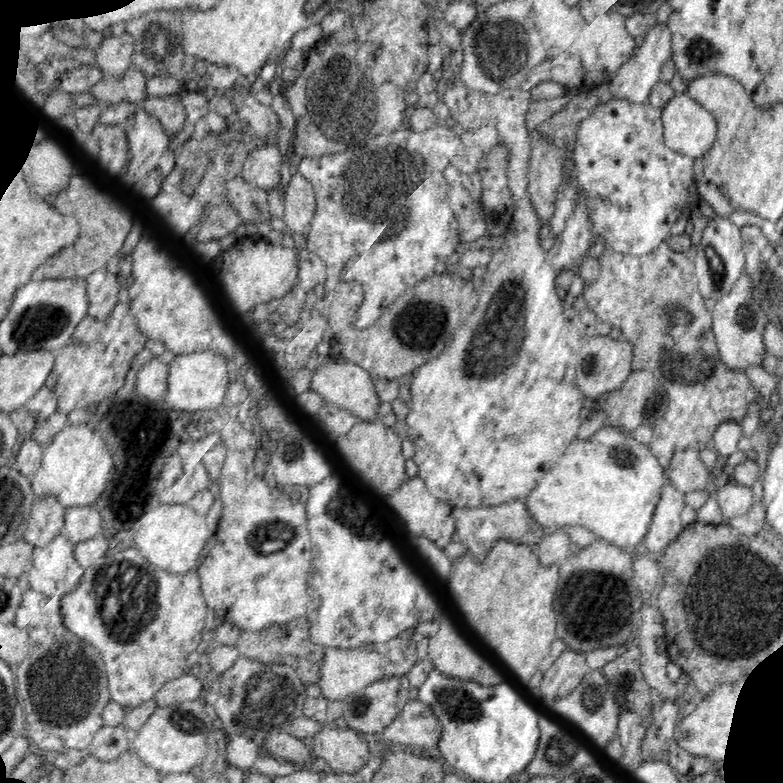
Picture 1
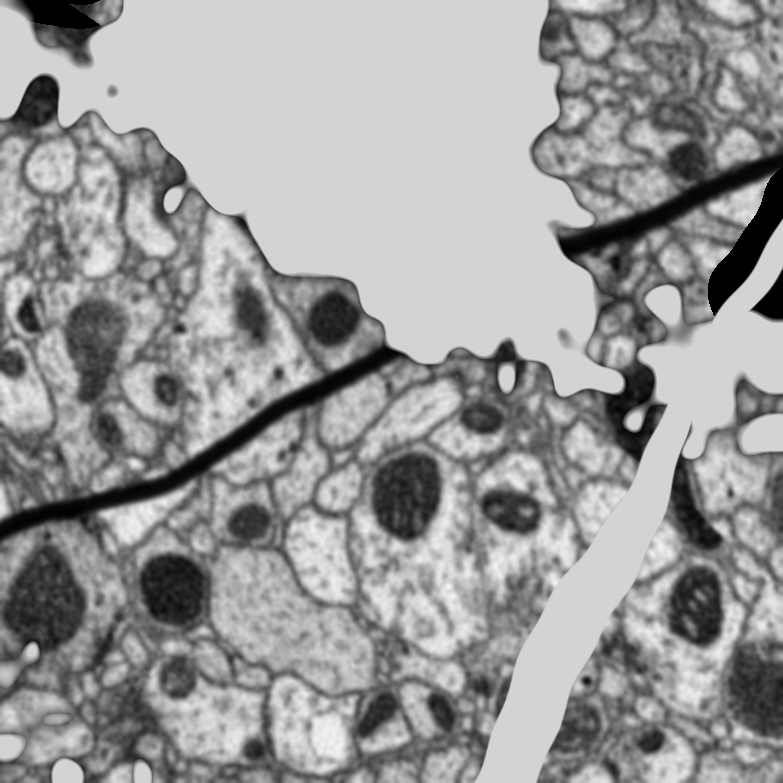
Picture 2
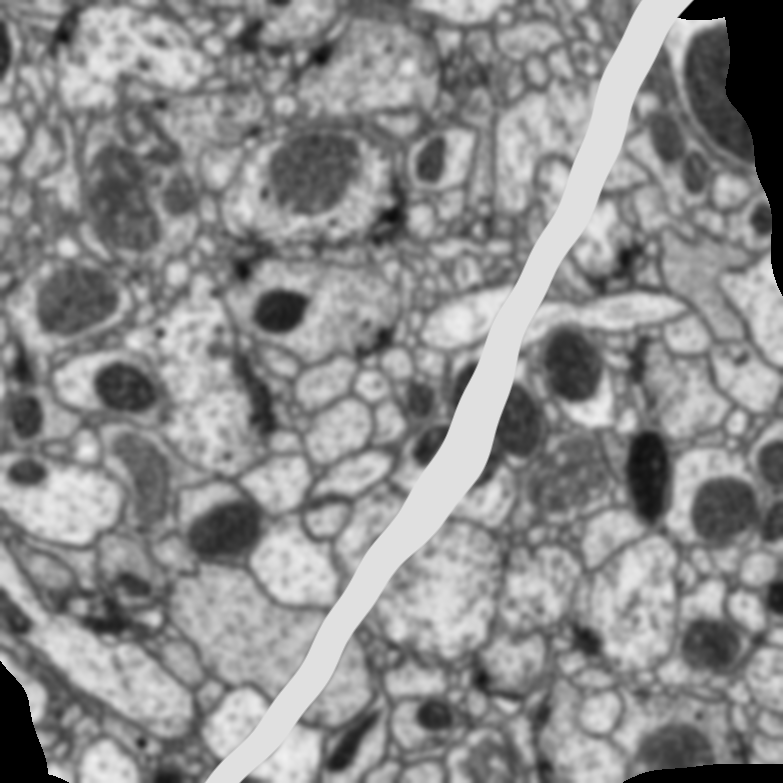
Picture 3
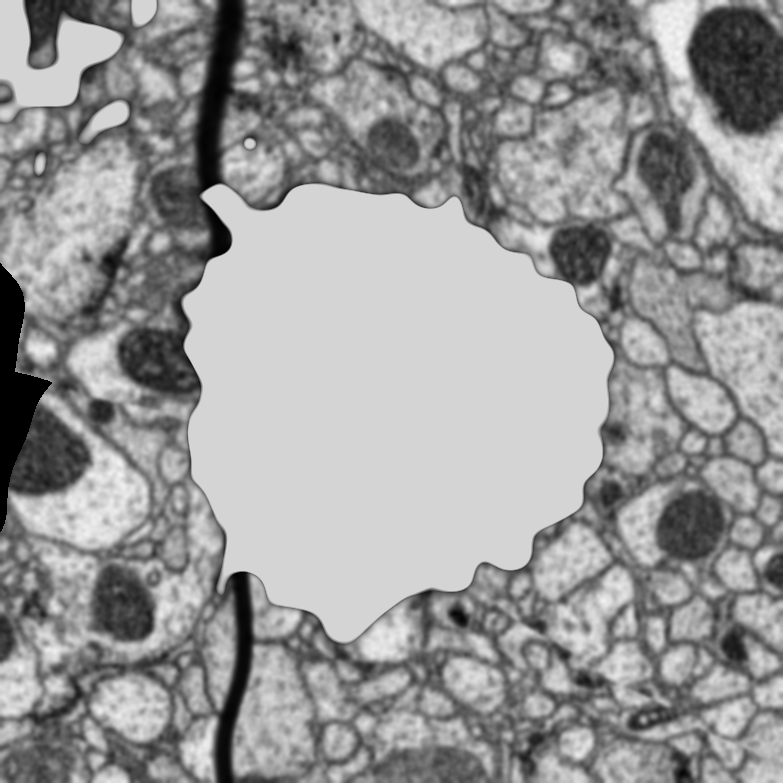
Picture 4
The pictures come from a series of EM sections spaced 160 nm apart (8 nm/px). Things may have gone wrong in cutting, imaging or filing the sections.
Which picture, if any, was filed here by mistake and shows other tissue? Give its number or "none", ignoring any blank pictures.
none

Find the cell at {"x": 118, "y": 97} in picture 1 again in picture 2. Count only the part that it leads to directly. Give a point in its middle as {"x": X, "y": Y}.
{"x": 572, "y": 73}

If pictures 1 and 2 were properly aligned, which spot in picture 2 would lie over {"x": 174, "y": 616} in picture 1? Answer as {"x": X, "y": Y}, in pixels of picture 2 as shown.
{"x": 661, "y": 632}

